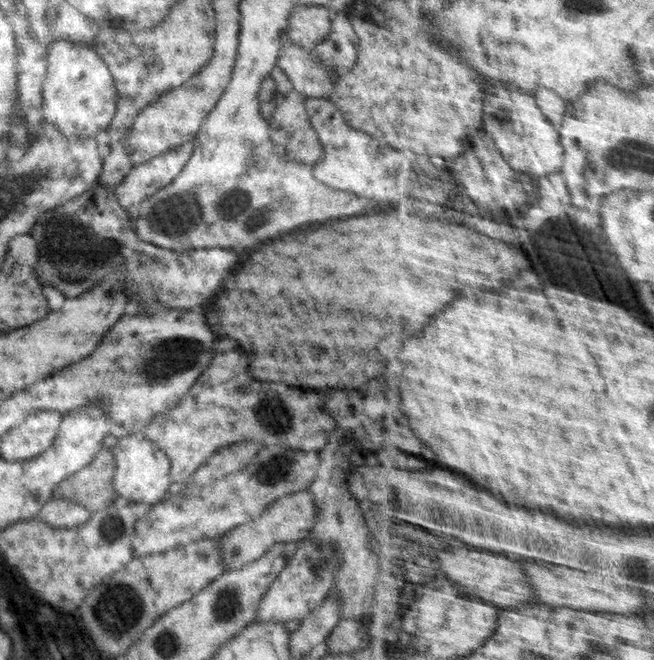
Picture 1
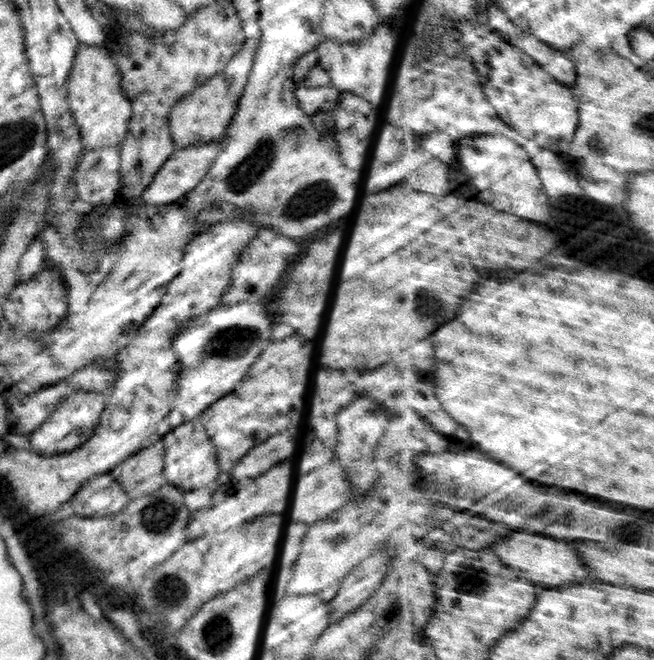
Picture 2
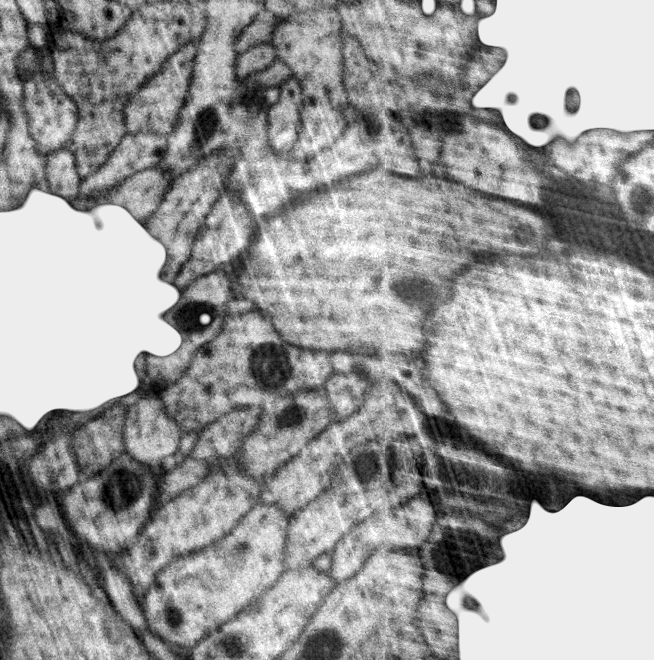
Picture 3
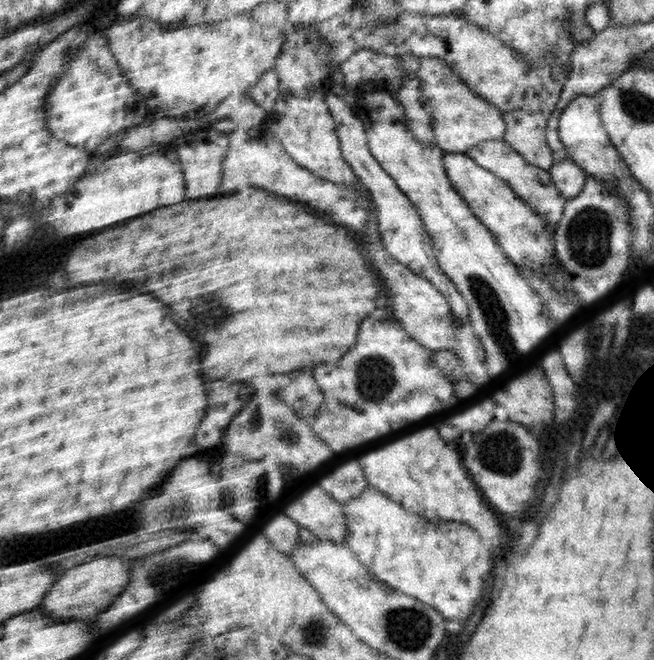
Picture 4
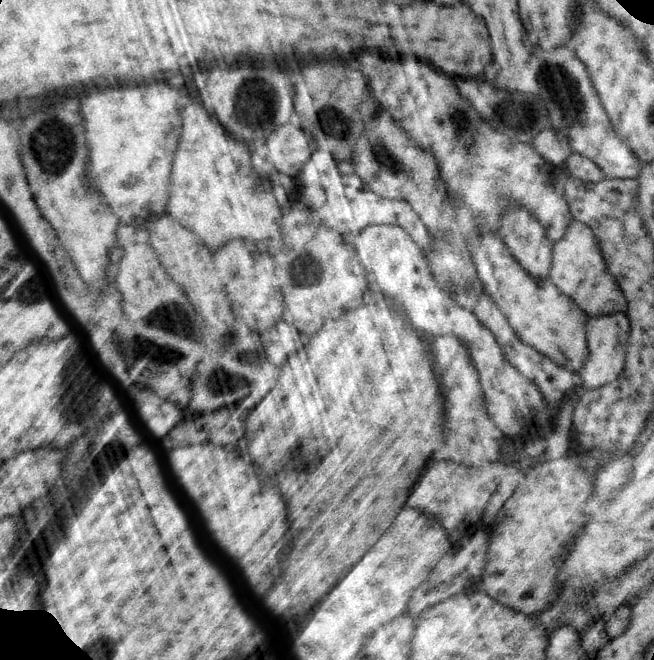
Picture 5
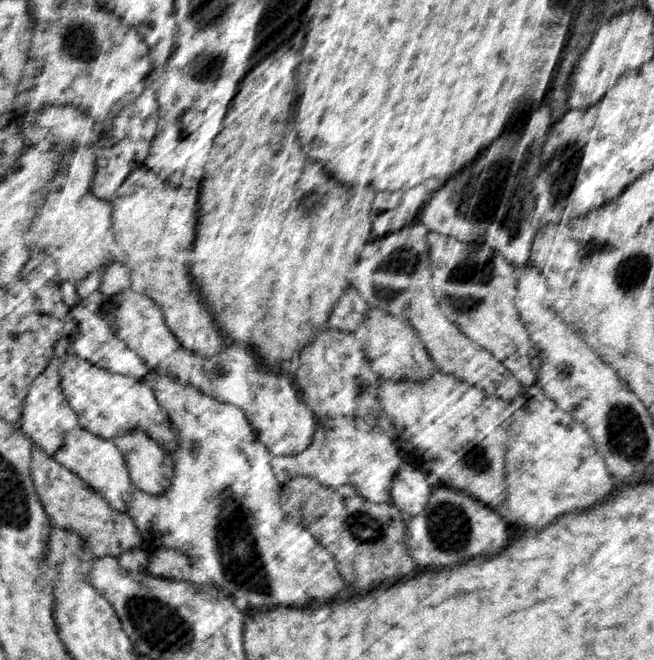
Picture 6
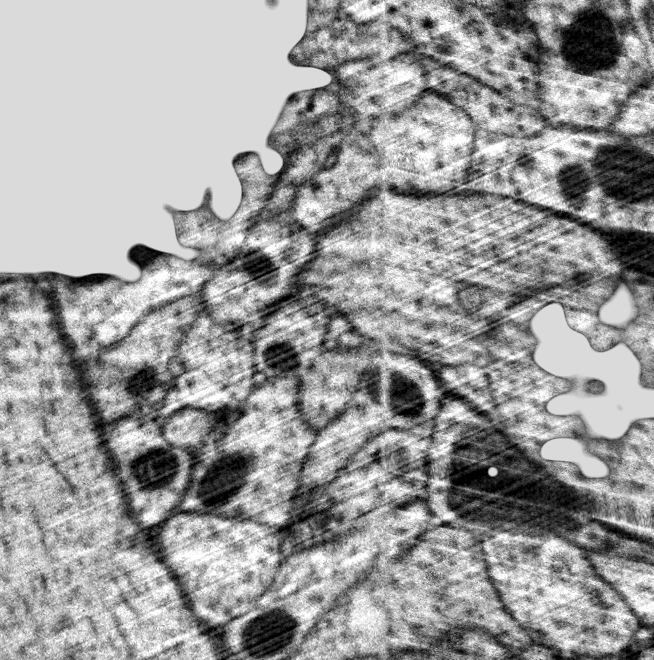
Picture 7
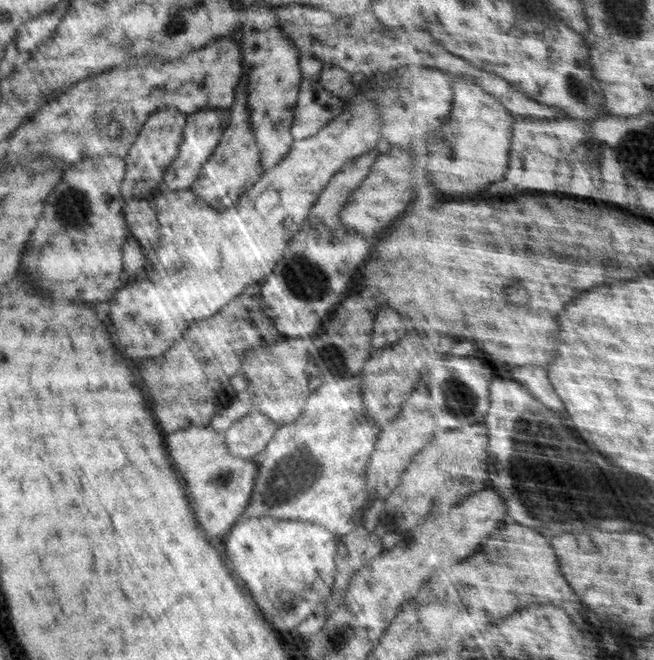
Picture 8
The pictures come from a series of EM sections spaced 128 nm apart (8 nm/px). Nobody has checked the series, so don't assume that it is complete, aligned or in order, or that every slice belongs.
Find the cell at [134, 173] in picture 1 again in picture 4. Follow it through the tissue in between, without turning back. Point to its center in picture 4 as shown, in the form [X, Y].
[536, 187]

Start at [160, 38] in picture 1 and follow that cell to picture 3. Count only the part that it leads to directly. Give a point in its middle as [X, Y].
[98, 76]

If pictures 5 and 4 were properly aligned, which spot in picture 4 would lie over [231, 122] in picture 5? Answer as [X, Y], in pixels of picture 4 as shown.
[468, 467]

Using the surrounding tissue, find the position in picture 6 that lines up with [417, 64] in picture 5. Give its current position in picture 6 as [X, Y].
[313, 615]

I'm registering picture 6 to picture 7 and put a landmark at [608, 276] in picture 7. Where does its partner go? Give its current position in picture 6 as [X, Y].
[305, 45]

